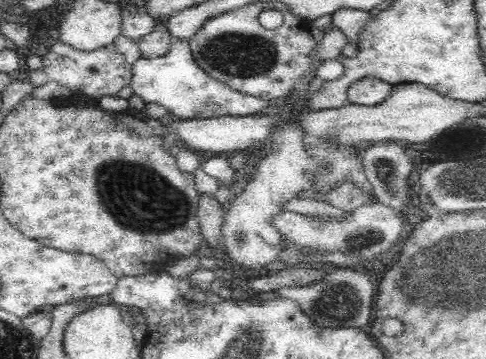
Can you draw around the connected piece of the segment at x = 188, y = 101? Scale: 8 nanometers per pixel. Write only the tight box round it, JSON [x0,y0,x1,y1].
[130,34,268,119]

